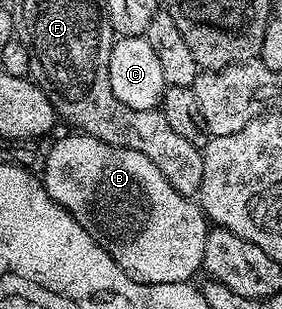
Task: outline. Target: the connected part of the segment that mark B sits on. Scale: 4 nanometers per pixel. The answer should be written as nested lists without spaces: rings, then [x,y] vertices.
[[[67,132],[41,162],[43,186],[113,256],[130,278],[149,284],[191,282],[205,256],[209,219],[198,201],[177,192],[169,180],[136,150],[105,144],[82,132]]]

